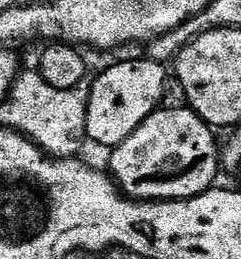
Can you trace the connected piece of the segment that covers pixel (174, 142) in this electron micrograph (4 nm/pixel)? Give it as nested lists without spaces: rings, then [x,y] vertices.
[[[163,106],[147,117],[143,123],[136,128],[118,147],[109,152],[110,167],[109,174],[119,191],[130,199],[139,201],[165,201],[168,199],[191,199],[197,195],[211,190],[218,179],[220,172],[220,139],[216,136],[215,128],[204,122],[189,106],[182,107]]]

